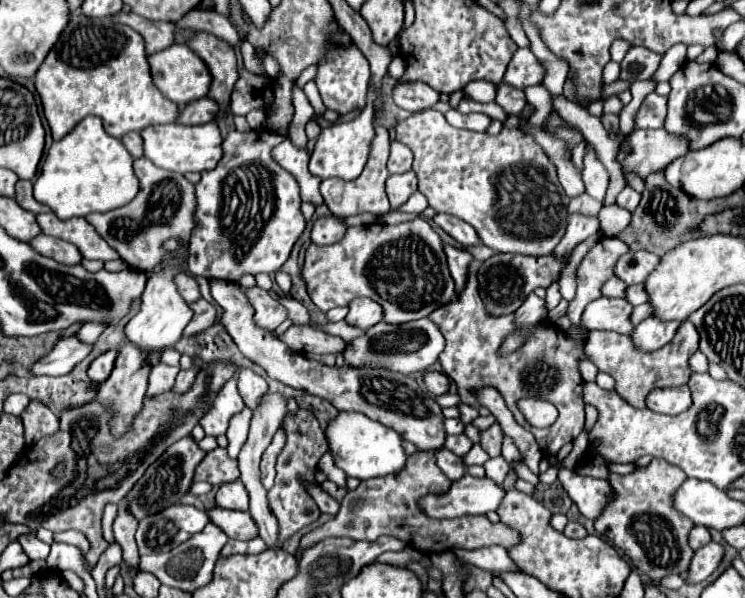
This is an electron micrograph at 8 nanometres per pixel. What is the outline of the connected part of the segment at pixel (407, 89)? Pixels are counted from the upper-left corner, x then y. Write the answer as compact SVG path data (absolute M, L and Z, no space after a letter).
M398 80L394 84L392 96L400 108L410 110L410 112L420 112L420 110L432 108L436 104L436 100L440 98L440 94L434 88L426 86L426 82L422 82L422 80L414 80L414 82Z

